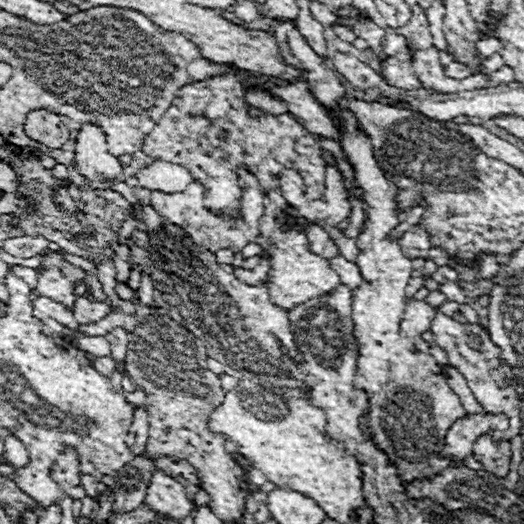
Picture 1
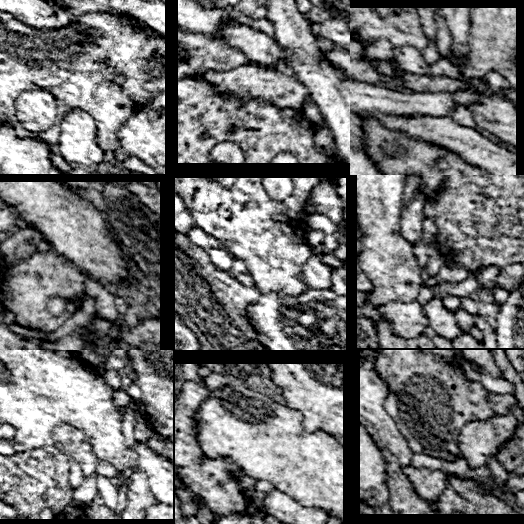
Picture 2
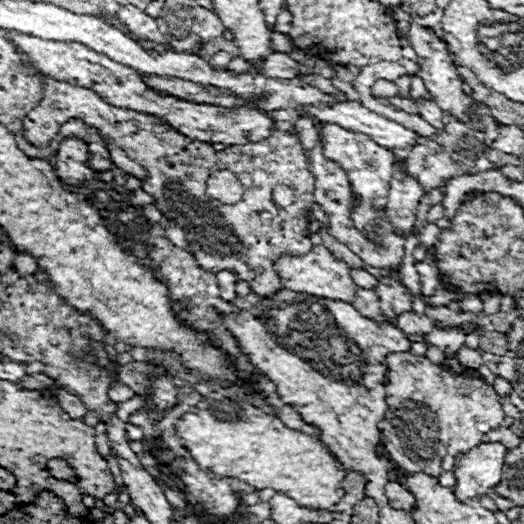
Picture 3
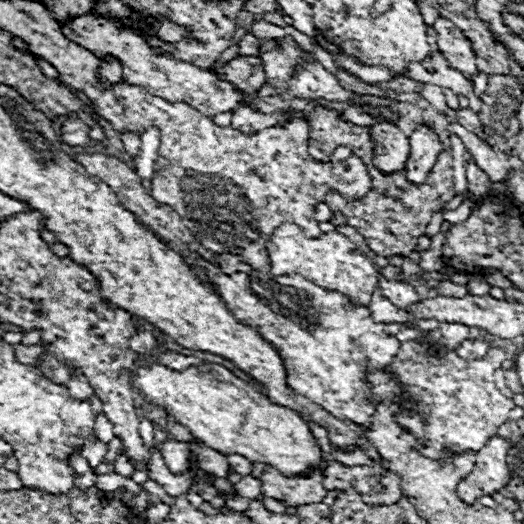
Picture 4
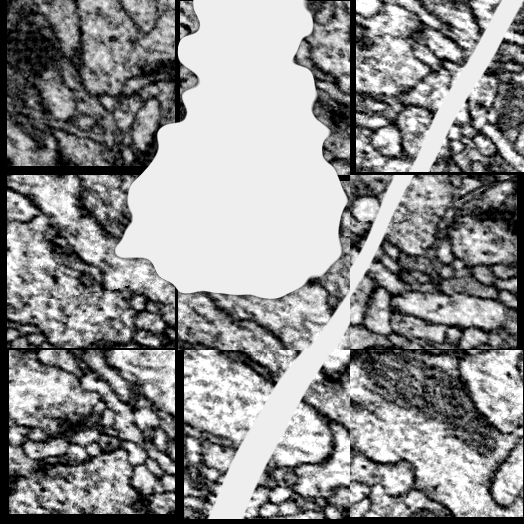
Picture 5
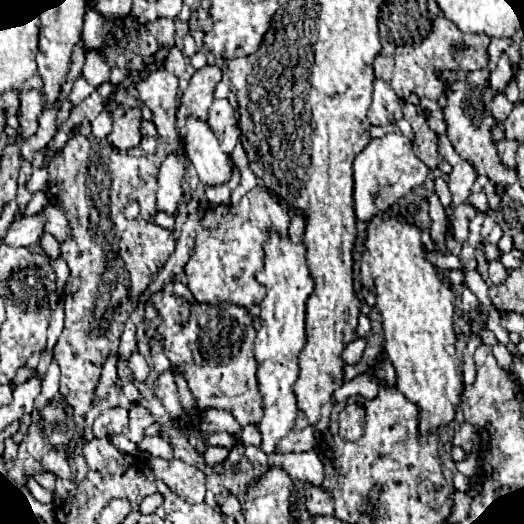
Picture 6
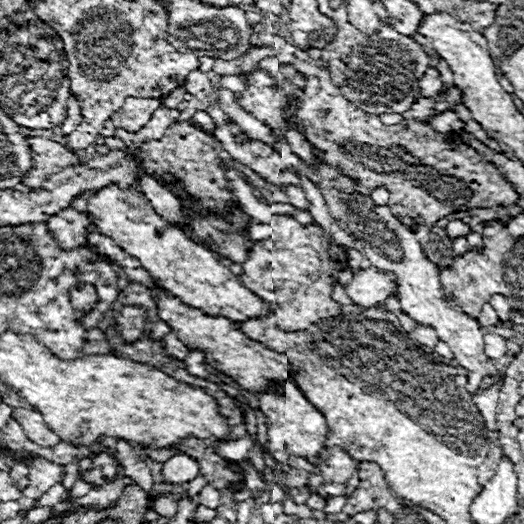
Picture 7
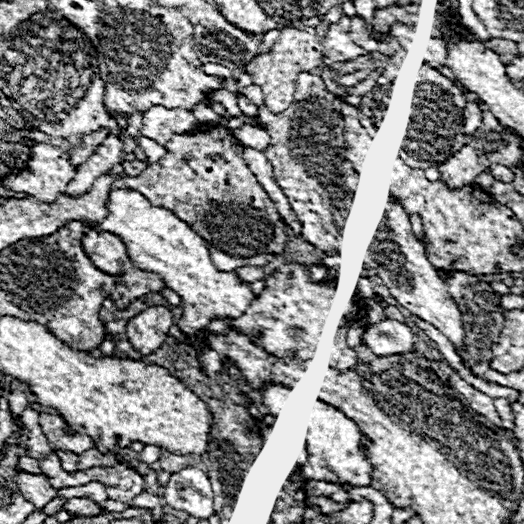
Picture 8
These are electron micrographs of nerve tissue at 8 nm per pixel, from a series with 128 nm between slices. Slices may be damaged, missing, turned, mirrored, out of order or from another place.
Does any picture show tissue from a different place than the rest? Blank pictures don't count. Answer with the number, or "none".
none

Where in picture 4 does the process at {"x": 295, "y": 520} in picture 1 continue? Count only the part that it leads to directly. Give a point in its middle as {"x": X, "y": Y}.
{"x": 291, "y": 491}

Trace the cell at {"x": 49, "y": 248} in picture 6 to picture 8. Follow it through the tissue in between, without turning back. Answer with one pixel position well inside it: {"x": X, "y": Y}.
{"x": 494, "y": 145}

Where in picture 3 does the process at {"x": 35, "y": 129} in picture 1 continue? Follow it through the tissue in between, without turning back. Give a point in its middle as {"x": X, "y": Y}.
{"x": 251, "y": 235}

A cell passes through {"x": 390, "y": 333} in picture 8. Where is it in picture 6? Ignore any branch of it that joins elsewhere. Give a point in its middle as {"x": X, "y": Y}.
{"x": 211, "y": 162}

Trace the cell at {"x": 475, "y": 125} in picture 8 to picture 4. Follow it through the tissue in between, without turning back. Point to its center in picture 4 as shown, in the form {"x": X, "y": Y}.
{"x": 425, "y": 146}

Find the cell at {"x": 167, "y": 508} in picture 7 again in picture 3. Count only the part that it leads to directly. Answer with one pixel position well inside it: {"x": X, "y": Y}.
{"x": 113, "y": 463}

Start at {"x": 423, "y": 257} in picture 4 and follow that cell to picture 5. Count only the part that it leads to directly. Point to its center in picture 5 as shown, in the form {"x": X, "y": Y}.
{"x": 443, "y": 253}

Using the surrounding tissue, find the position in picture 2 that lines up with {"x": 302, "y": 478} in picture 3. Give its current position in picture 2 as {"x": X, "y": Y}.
{"x": 297, "y": 471}

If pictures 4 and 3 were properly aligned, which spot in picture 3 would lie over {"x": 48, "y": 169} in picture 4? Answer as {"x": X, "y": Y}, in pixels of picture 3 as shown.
{"x": 40, "y": 194}

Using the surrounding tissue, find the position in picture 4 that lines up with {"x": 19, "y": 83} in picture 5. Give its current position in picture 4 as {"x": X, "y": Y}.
{"x": 19, "y": 100}

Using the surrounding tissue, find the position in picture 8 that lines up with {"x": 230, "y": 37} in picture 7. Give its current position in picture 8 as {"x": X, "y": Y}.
{"x": 265, "y": 52}

